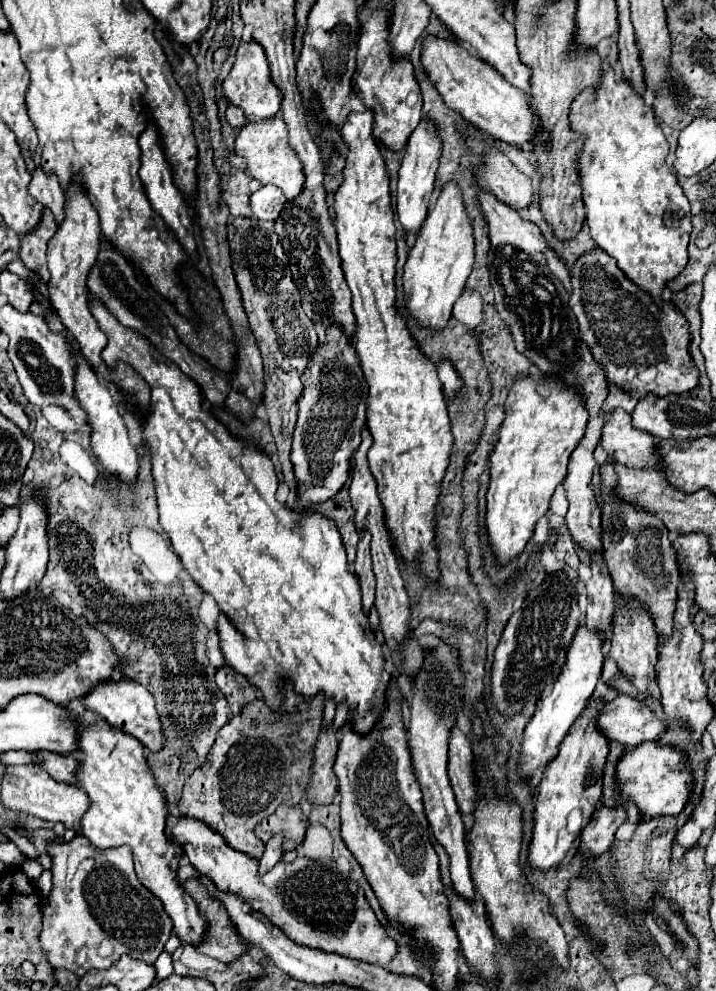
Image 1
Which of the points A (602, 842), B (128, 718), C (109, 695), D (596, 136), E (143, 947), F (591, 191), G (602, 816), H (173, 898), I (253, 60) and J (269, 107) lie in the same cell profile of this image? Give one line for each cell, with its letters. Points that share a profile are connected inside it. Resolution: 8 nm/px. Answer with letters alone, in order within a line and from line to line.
A G
B C
D F
E
H
I J

